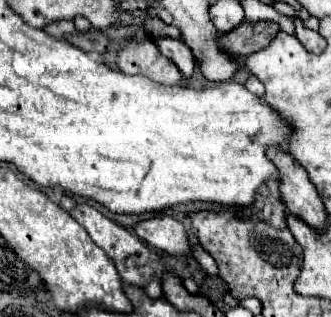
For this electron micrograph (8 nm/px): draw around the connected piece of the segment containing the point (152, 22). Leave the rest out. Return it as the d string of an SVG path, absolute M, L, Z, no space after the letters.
M156 17L147 19L144 22L144 26L147 34L153 38L167 36L175 39L180 38L180 30L177 27L173 25L167 25Z

